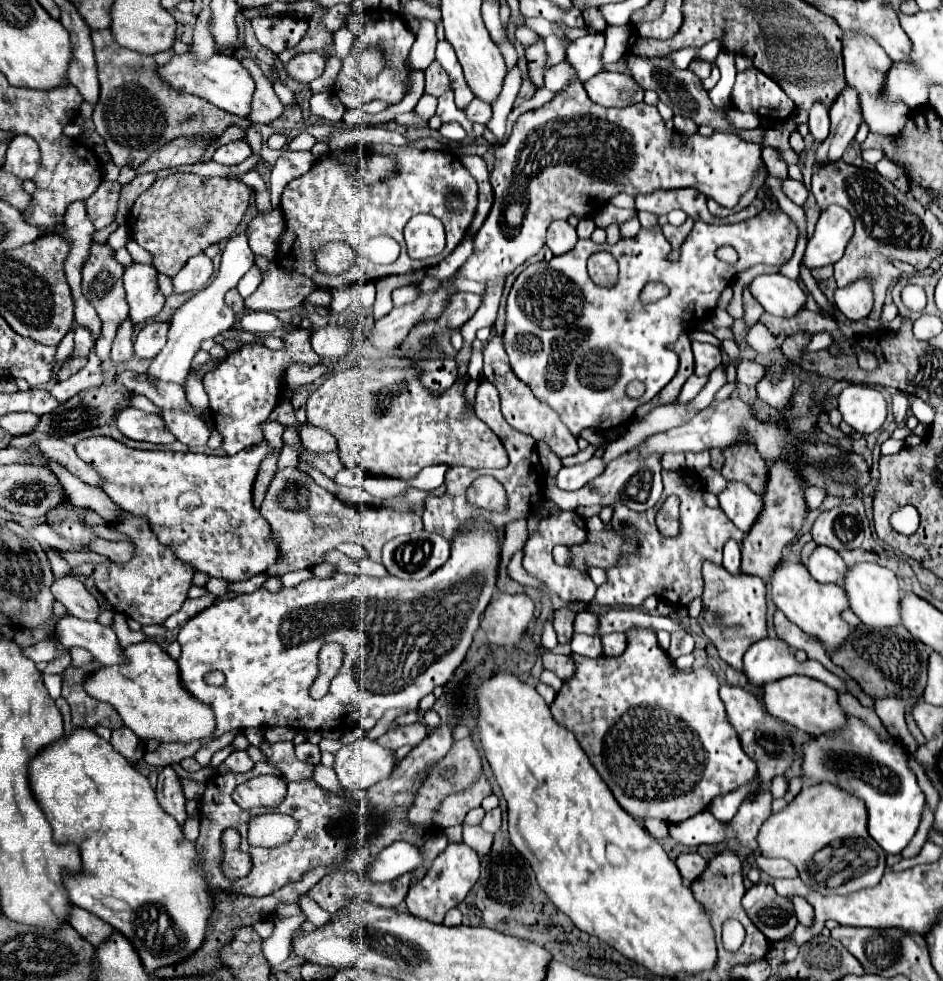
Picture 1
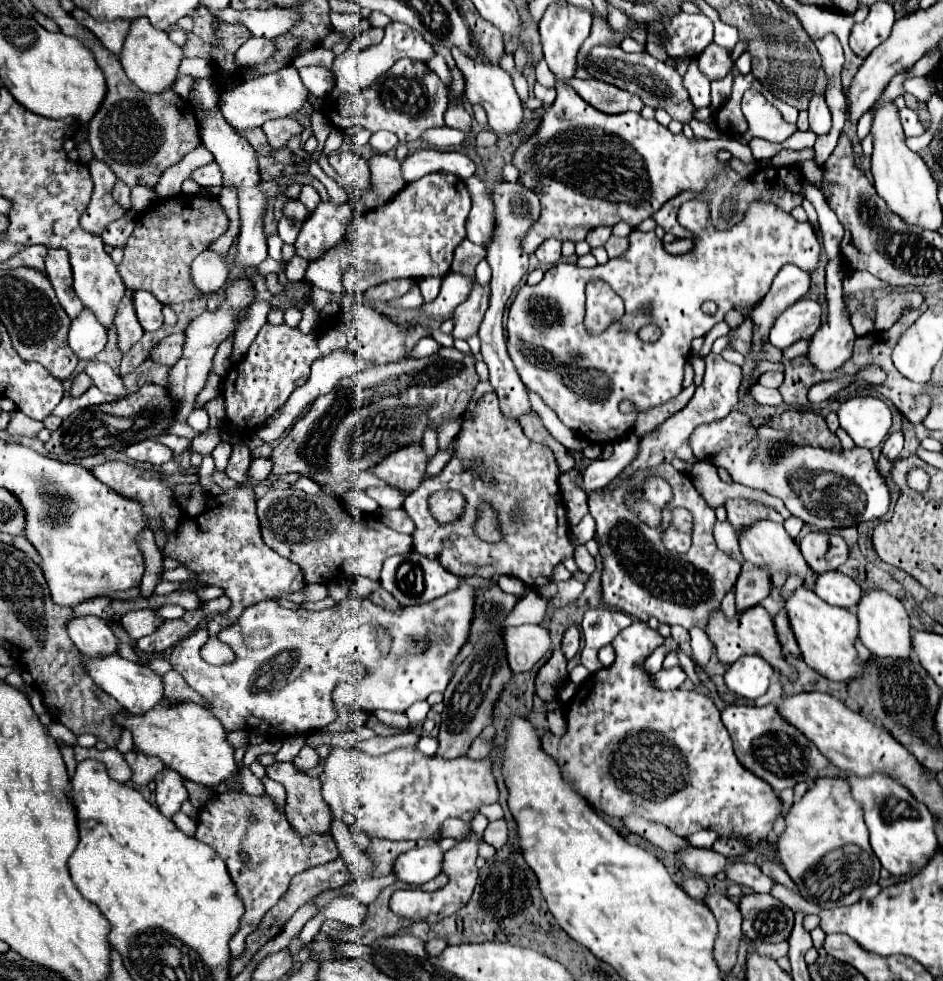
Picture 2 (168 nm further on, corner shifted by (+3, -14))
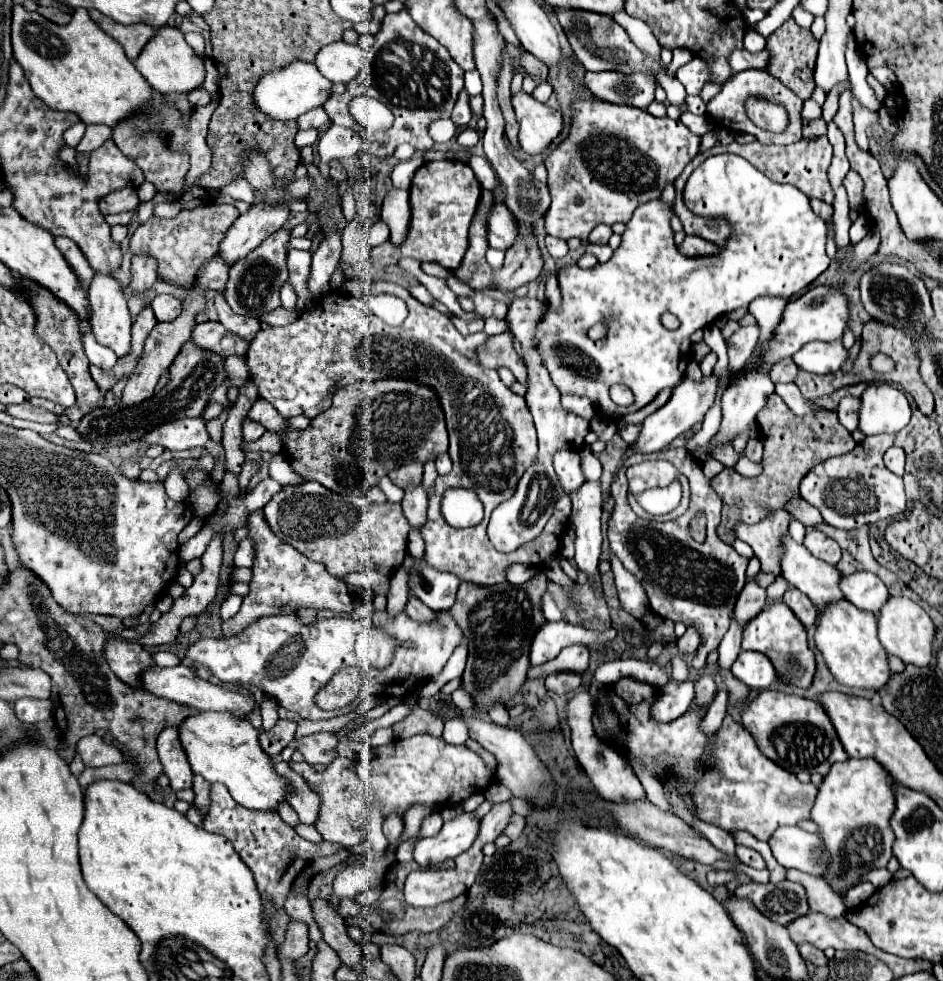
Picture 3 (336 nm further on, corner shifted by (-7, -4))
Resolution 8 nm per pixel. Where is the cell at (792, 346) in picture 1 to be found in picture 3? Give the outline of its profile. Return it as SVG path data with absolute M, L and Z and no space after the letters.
M784 358L772 368L770 376L774 382L792 382L796 378L796 364L792 362L792 358Z

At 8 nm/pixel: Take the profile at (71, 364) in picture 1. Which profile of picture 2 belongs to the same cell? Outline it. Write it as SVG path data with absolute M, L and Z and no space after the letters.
M80 372L80 374L74 376L74 380L72 380L70 394L72 394L72 396L82 396L90 386L92 386L92 380L86 376L86 372Z

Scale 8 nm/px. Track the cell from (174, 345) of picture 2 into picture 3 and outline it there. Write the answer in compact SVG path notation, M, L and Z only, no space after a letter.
M204 322L204 324L196 324L192 330L192 342L198 348L204 350L212 350L222 358L228 356L244 356L248 352L248 342L228 330L224 330L224 326L220 326L220 322Z

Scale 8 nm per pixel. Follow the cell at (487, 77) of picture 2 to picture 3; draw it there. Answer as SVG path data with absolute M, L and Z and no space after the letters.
M524 90L512 94L512 108L520 124L520 148L530 156L542 154L562 130L562 114L546 104L540 104Z

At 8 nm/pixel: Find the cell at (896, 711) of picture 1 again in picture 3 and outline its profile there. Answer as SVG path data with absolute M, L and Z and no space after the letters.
M742 652L732 664L732 674L752 690L766 690L776 680L772 662L760 652Z

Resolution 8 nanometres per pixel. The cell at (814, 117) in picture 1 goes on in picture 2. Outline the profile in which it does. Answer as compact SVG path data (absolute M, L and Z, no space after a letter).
M824 94L812 96L808 114L810 114L810 130L814 130L818 136L822 136L830 130L830 108L824 100Z

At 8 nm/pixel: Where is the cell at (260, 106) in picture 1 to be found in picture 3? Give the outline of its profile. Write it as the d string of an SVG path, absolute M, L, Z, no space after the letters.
M314 108L306 114L302 114L296 122L298 122L298 130L308 130L308 128L320 130L320 128L326 128L330 124L330 118L328 118L324 108Z

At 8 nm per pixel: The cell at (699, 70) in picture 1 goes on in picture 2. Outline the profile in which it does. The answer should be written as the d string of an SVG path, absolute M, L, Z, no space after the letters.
M714 42L710 46L706 46L704 52L698 54L698 62L700 62L700 72L704 76L708 76L710 80L720 80L728 72L734 70L732 50L722 48L722 46L714 44Z

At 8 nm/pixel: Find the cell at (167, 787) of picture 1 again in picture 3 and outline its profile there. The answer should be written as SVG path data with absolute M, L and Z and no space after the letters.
M164 728L158 736L156 750L164 768L164 774L170 778L172 792L180 792L186 788L192 788L192 768L188 766L186 754L176 740L176 728Z

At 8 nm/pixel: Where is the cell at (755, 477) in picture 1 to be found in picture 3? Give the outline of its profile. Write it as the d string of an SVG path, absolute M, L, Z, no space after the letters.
M772 510L758 524L736 522L736 538L746 542L754 550L754 556L762 564L762 572L774 572L776 576L780 574L780 534L788 530L790 520L790 512Z

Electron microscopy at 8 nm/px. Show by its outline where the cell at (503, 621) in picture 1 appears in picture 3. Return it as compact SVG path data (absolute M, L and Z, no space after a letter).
M544 622L532 638L530 646L530 664L542 666L548 660L556 658L564 646L584 644L588 648L606 648L606 644L616 636L616 630L610 628L604 634L574 626L568 622Z

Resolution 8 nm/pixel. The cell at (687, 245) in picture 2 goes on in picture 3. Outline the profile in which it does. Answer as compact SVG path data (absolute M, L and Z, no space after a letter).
M686 236L684 242L678 246L678 250L686 256L704 256L704 254L716 254L718 246L712 242L704 242L704 238L698 236Z

